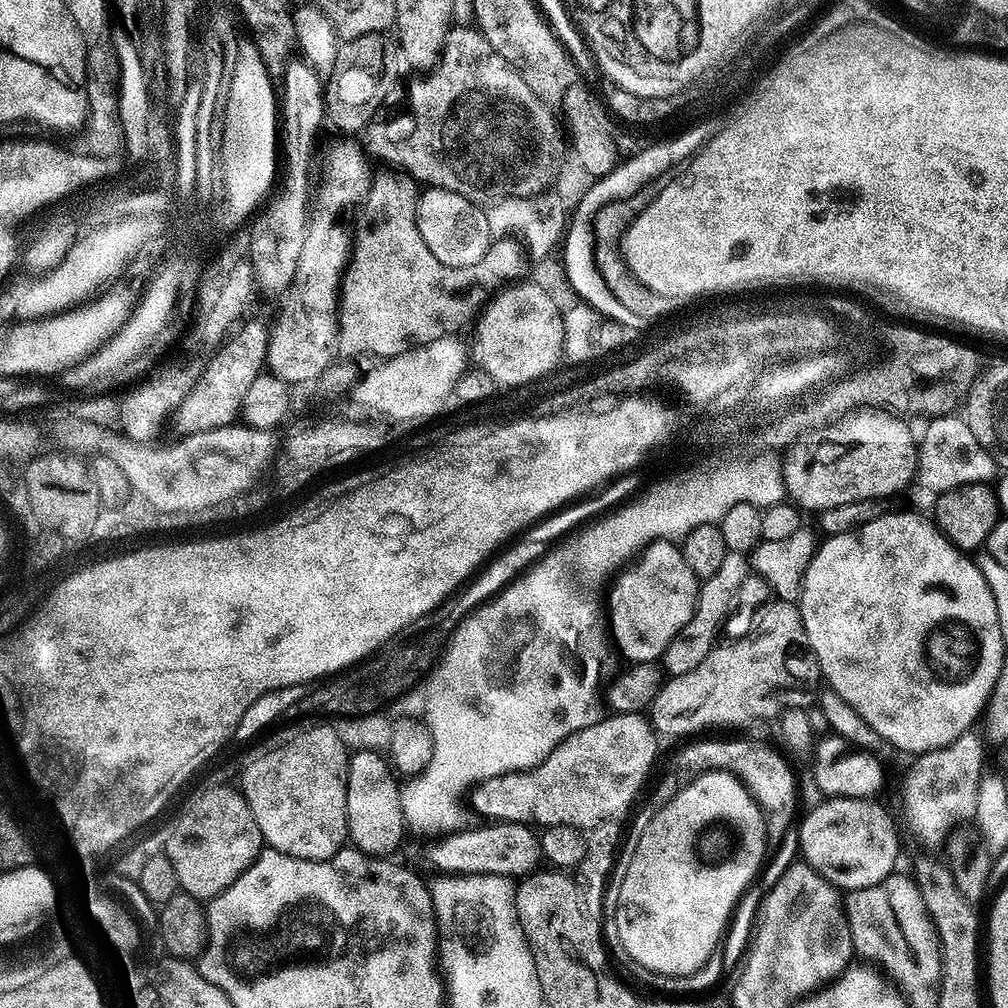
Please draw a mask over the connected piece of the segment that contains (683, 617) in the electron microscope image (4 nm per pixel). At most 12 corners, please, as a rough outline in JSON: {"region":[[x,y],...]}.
{"region":[[670,540],[649,544],[612,592],[610,636],[659,661],[702,581]]}

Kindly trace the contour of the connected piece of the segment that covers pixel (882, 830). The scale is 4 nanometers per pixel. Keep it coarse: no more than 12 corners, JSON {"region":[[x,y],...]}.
{"region":[[824,798],[800,852],[841,890],[897,871],[900,836],[875,799]]}

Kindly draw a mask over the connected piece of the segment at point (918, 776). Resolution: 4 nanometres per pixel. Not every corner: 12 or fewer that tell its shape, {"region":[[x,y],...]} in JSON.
{"region":[[975,733],[913,760],[909,834],[940,847],[977,812],[985,743]]}

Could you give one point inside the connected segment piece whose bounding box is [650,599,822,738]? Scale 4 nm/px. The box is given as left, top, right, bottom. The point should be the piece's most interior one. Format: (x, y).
(758, 676)

